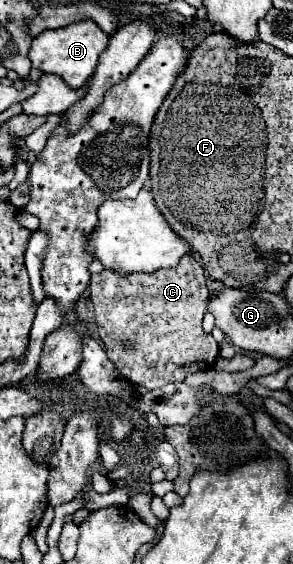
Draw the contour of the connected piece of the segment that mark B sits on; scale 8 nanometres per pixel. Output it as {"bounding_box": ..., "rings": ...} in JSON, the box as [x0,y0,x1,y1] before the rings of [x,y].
{"bounding_box":[28,21,110,89],"rings":[[[78,21],[78,23],[72,23],[62,29],[42,31],[38,37],[32,39],[28,57],[30,57],[34,69],[40,69],[42,73],[58,75],[72,89],[80,89],[88,81],[88,77],[94,73],[98,57],[108,47],[108,41],[110,41],[110,37],[96,23]]]}

